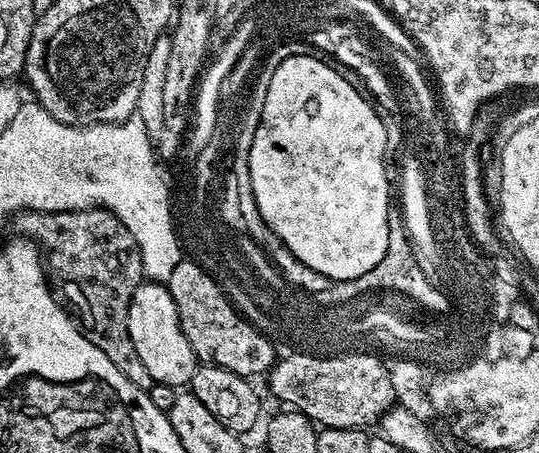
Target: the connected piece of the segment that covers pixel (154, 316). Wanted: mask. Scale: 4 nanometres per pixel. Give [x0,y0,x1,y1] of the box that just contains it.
[127,281,199,389]

